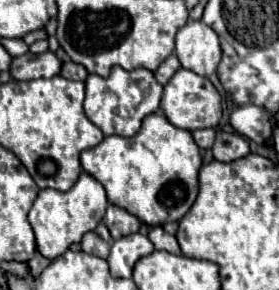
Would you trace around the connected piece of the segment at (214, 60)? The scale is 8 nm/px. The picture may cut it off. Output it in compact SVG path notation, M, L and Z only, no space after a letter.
M189 21L177 31L175 55L179 57L181 67L209 77L217 71L221 61L221 47L215 31L203 21Z

